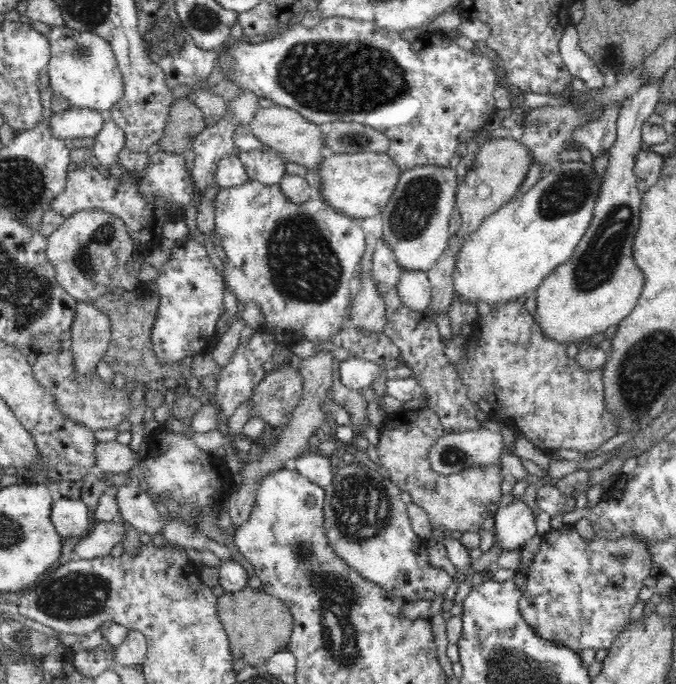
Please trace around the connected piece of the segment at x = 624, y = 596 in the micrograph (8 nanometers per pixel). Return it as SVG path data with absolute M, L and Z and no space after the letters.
M575 529L569 534L550 531L541 540L539 552L526 575L526 589L519 603L521 616L544 639L567 645L577 653L584 649L608 650L628 626L644 579L650 576L652 559L647 544L637 542L635 538L620 538L611 542L594 537L593 541L584 541Z

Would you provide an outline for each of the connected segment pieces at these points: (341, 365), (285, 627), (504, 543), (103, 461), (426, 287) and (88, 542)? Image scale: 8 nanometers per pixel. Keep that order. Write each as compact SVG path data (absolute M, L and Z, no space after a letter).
M350 357L338 362L338 377L340 382L351 389L362 390L364 386L370 386L378 376L383 366L375 362L360 358Z
M246 585L239 592L225 593L217 598L216 613L228 635L232 656L235 659L241 658L246 665L263 665L273 654L286 650L292 634L292 614L278 597Z
M522 501L507 508L495 508L492 518L495 521L494 546L502 552L522 550L528 540L537 534L532 510Z
M118 441L98 442L95 447L96 465L106 473L128 473L136 464L137 454Z
M402 271L396 286L402 305L424 313L430 302L431 284L424 271Z
M95 522L86 537L72 548L73 557L90 559L94 557L106 556L118 542L122 543L124 536L124 526L120 522Z

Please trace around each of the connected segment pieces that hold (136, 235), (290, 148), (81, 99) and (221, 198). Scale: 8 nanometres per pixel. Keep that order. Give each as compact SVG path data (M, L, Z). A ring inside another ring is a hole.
M159 150L149 157L148 166L144 170L134 173L132 171L123 172L120 177L104 176L92 163L77 165L75 170L67 172L65 188L53 198L50 209L65 219L75 212L87 211L88 209L99 209L102 212L120 217L127 225L127 232L131 236L135 250L146 253L160 246L164 225L182 219L182 207L190 202L190 198L192 198L192 180L188 175L182 153L168 154Z
M278 105L269 108L260 107L248 128L254 137L268 148L274 149L285 161L296 162L306 167L307 170L316 171L316 168L326 158L326 141L323 140L323 131L291 108Z
M66 25L52 28L47 38L51 46L51 60L47 67L52 96L62 97L64 101L70 103L70 106L89 108L89 110L100 112L103 115L109 113L112 105L115 105L123 96L125 85L111 45L96 33L82 32L78 29L68 28Z
M248 181L244 184L239 184L233 187L224 187L220 189L214 199L215 204L215 232L220 241L220 248L226 253L226 261L223 261L221 268L222 278L224 279L224 288L234 292L238 304L242 304L243 309L249 302L254 302L263 318L261 330L271 333L272 336L277 336L276 343L280 343L286 347L292 346L298 341L314 341L322 342L332 339L332 336L338 335L339 329L344 324L350 323L350 306L352 301L352 292L349 285L350 279L355 275L355 270L364 257L364 252L367 249L367 239L369 234L365 234L360 226L363 219L352 218L344 215L344 213L336 211L331 205L320 199L320 194L314 193L310 200L304 204L296 205L288 201L288 197L282 193L280 185L271 184L265 185L260 181Z

